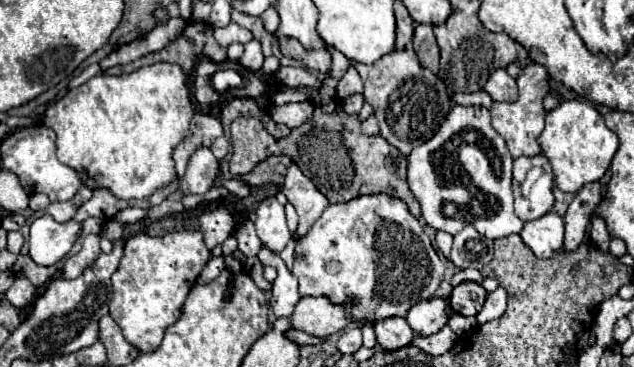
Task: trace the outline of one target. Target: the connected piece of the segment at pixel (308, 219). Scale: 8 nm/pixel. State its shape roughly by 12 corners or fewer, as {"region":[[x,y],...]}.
{"region":[[295,164],[283,194],[299,214],[295,236],[303,238],[329,206]]}

